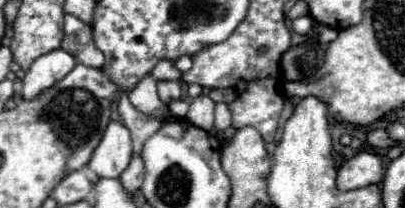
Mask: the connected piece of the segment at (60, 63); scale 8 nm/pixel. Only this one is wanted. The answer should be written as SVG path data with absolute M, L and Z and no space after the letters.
M63 48L39 56L23 78L23 98L35 98L43 90L51 88L55 82L65 78L75 64L77 60L73 60L73 56L69 56Z

